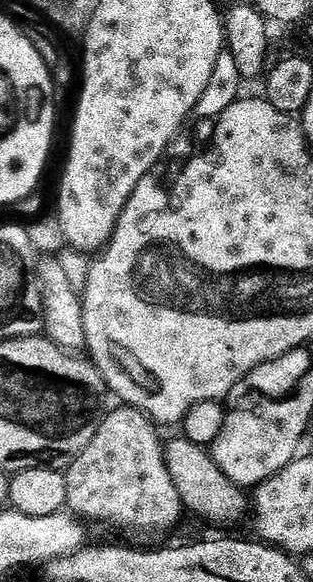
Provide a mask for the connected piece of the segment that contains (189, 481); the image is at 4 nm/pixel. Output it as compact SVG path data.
M178 438L165 446L165 466L171 473L181 505L189 513L215 525L231 526L241 521L247 512L244 489L231 481L219 468L212 455L204 448Z

